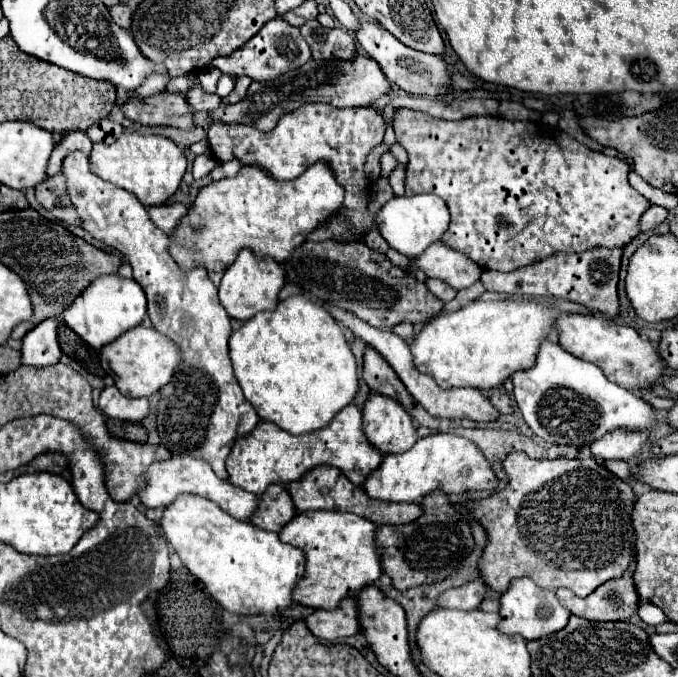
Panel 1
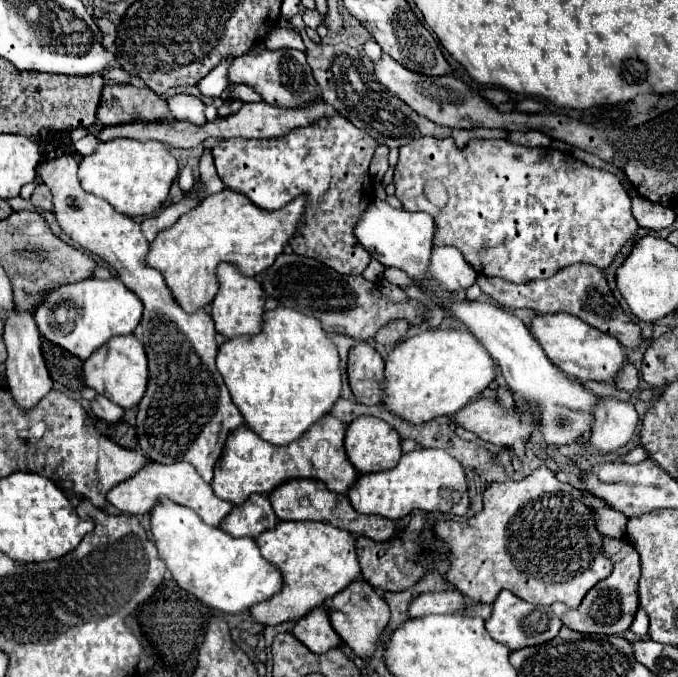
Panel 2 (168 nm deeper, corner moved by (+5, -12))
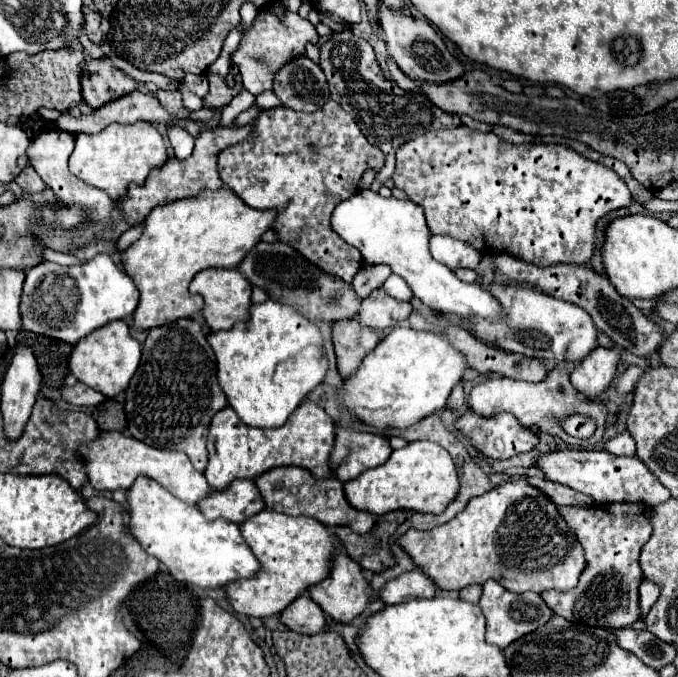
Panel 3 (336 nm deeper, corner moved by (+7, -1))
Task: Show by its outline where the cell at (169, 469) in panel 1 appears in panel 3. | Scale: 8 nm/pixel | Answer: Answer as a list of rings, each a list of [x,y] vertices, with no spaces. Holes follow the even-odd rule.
[[[106,431],[96,441],[80,445],[80,457],[84,457],[84,469],[88,473],[90,485],[98,491],[130,489],[130,485],[138,475],[146,475],[158,481],[166,491],[170,491],[174,497],[182,499],[188,505],[196,505],[202,497],[206,497],[212,491],[206,477],[192,467],[190,459],[182,451],[154,449],[118,431]]]

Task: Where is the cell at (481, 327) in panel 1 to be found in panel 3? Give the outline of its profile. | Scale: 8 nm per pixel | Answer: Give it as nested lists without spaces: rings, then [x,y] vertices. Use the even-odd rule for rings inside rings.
[[[394,327],[390,335],[384,337],[376,349],[364,357],[364,363],[358,365],[356,373],[344,379],[344,385],[338,389],[338,401],[354,419],[376,429],[412,427],[416,421],[422,421],[446,405],[450,391],[458,381],[462,381],[462,373],[466,369],[468,365],[464,361],[464,355],[458,353],[444,335],[414,331],[410,327]]]

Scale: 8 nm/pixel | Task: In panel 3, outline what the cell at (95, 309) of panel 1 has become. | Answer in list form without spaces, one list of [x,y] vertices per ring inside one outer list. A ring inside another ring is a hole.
[[[96,255],[84,265],[70,267],[40,261],[26,271],[20,305],[22,329],[74,345],[80,337],[110,321],[130,319],[138,307],[138,289],[108,255]]]

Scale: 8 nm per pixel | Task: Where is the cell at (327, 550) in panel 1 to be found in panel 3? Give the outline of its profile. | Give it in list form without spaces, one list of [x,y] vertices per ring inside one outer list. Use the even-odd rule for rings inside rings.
[[[270,509],[260,511],[256,517],[240,523],[242,537],[260,561],[260,573],[248,581],[234,581],[226,585],[228,603],[236,613],[250,617],[270,617],[286,609],[298,595],[302,595],[310,585],[320,583],[330,573],[330,563],[334,555],[334,535],[326,525],[314,521],[312,517],[290,517]]]

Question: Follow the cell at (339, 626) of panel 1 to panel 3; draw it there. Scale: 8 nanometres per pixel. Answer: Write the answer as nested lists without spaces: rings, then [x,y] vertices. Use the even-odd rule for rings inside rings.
[[[306,593],[296,597],[296,601],[292,601],[292,605],[280,613],[280,623],[284,623],[290,631],[304,635],[314,635],[326,629],[324,611]]]

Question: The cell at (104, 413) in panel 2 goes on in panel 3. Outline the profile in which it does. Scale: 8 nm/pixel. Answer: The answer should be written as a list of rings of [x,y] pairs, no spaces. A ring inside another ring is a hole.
[[[76,383],[74,387],[64,385],[64,389],[60,389],[62,399],[70,405],[78,405],[78,407],[90,407],[90,405],[100,405],[106,397],[90,387],[86,387],[84,383]]]

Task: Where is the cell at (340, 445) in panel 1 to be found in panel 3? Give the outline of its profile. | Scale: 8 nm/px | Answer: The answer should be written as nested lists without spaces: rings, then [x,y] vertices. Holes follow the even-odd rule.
[[[304,401],[298,409],[288,417],[282,427],[276,429],[256,429],[244,425],[236,411],[224,407],[212,417],[210,433],[208,433],[208,467],[204,477],[212,489],[226,489],[234,479],[256,479],[272,467],[280,465],[296,465],[308,469],[316,479],[326,479],[332,475],[330,469],[330,451],[334,447],[334,423],[328,413],[312,401]]]

